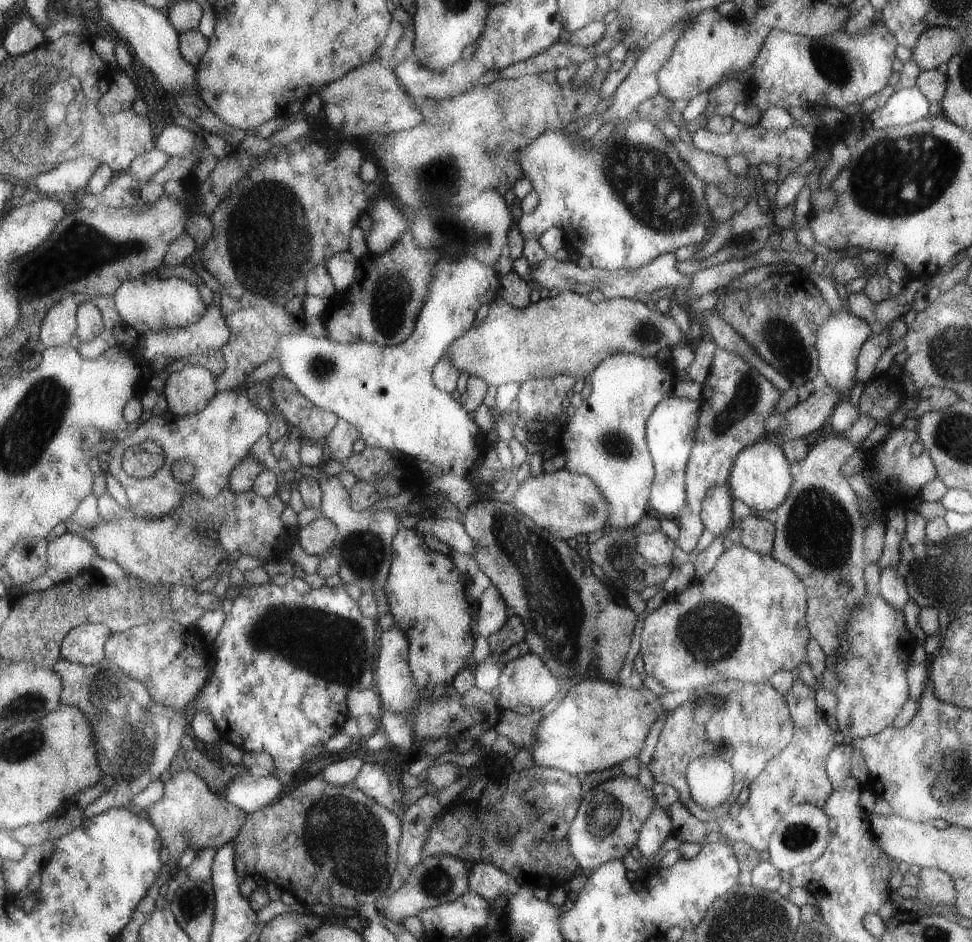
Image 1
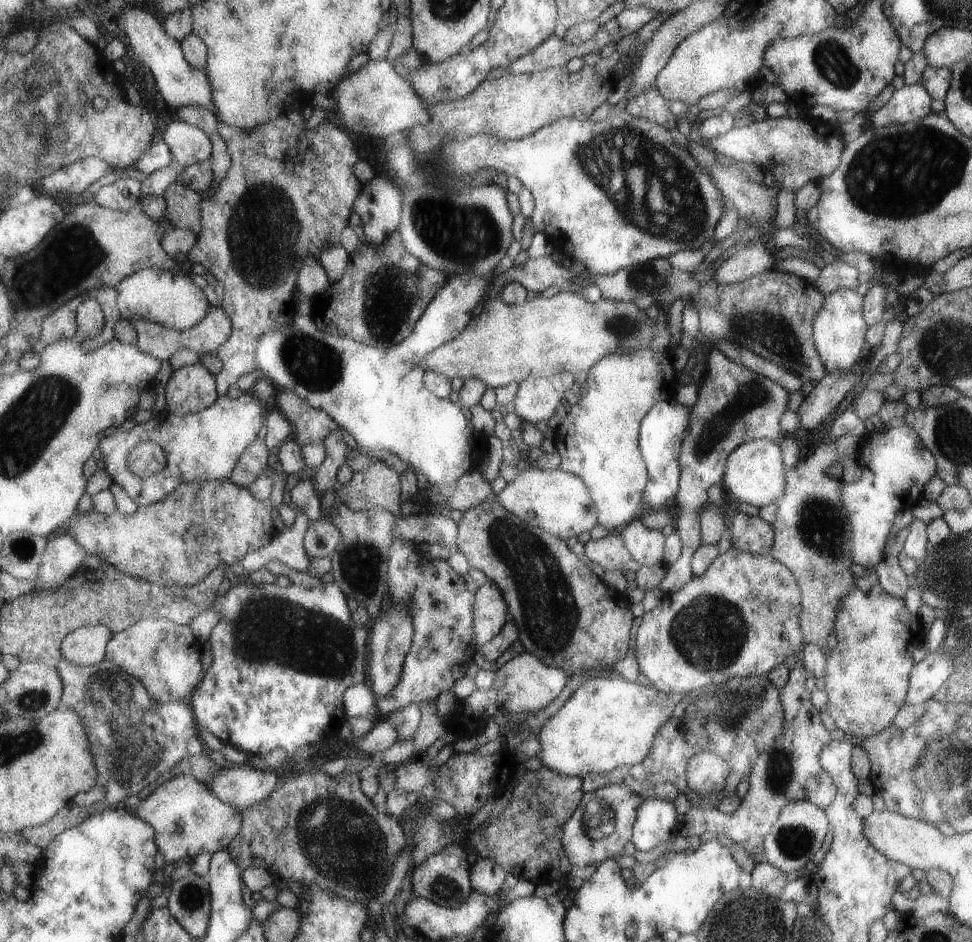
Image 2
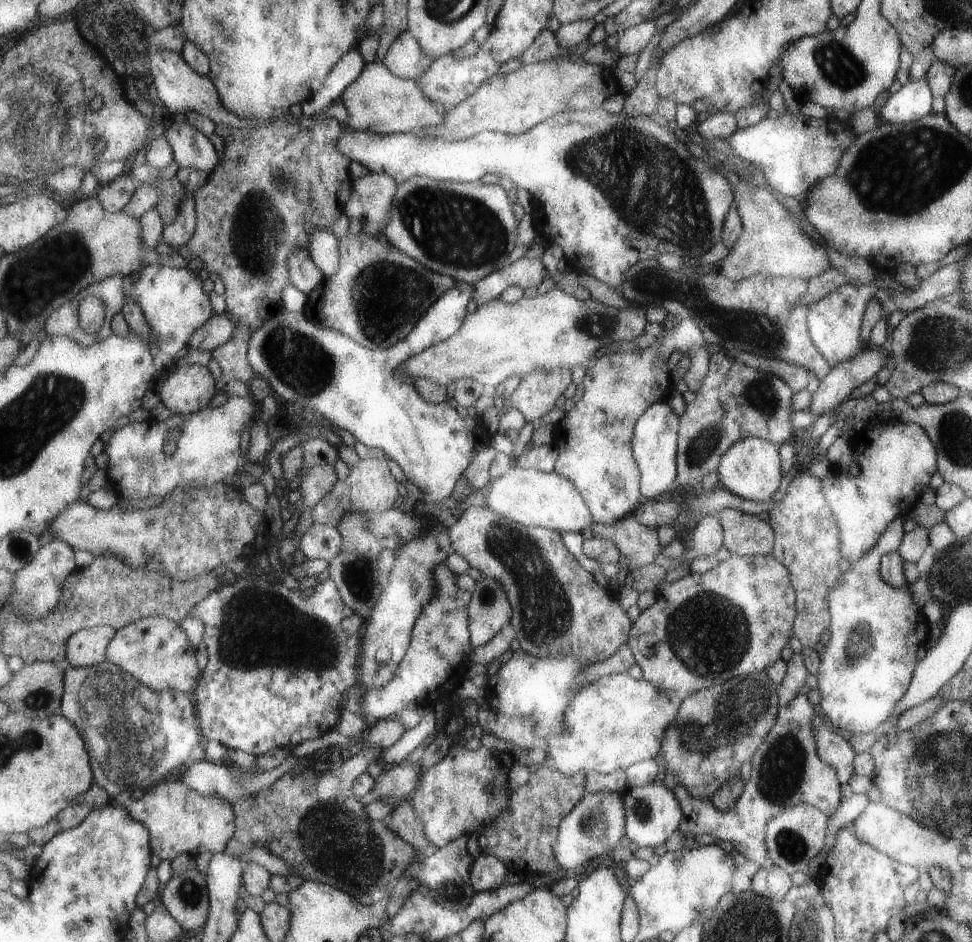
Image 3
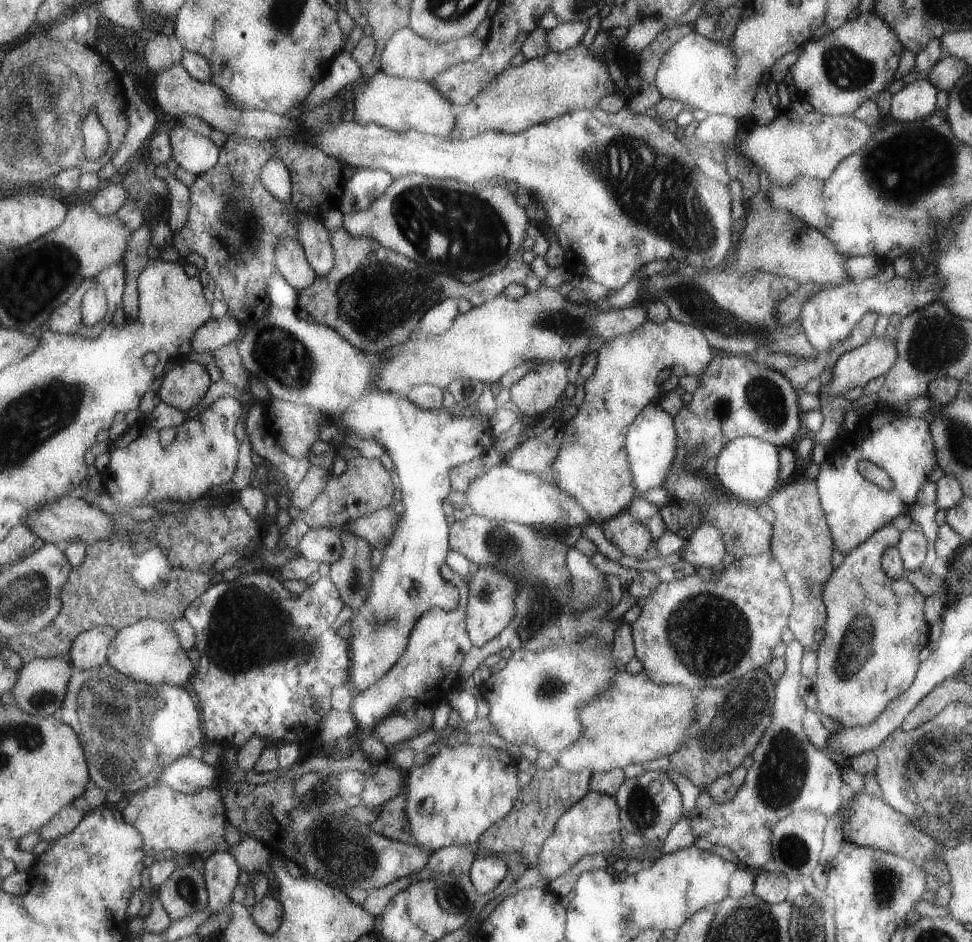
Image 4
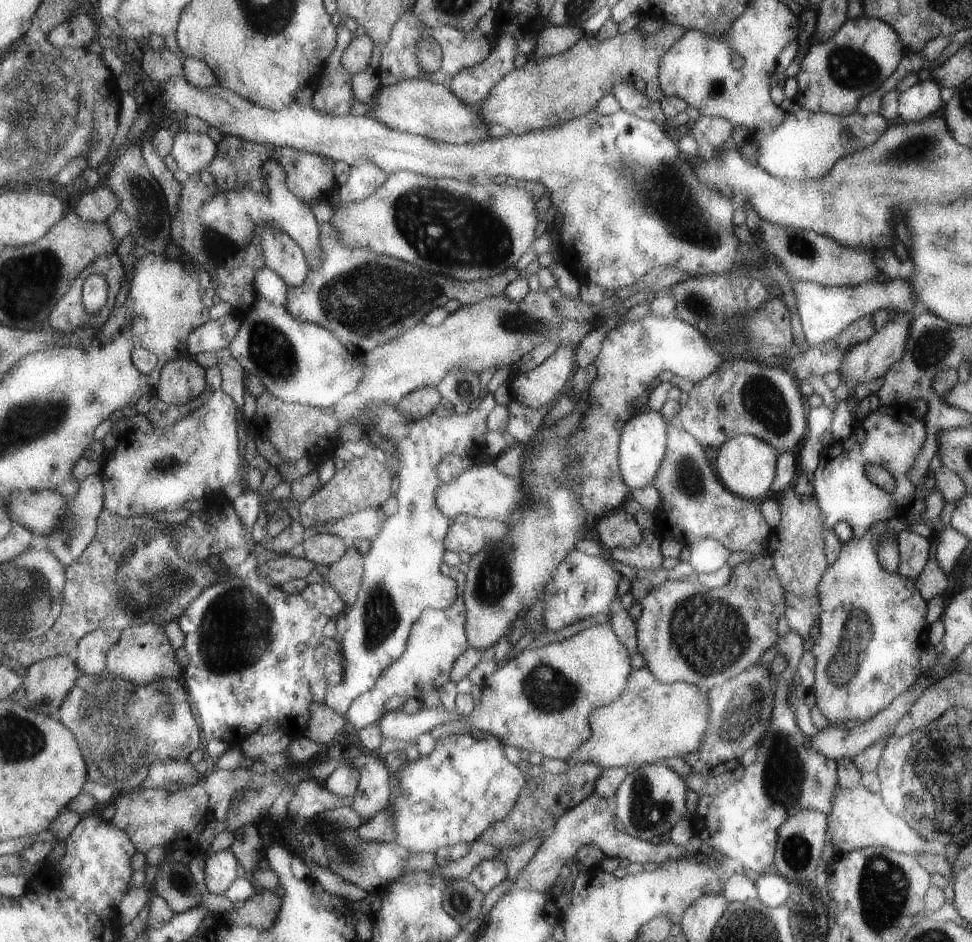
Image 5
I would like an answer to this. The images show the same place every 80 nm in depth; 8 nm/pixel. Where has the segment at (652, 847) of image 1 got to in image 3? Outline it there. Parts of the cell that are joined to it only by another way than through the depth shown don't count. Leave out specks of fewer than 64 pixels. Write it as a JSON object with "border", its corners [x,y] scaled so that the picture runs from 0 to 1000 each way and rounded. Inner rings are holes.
{"border":[[[675,823],[669,832],[665,834],[645,834],[637,842],[641,849],[641,860],[643,860],[642,875],[643,887],[656,899],[670,898],[676,900],[682,895],[697,875],[701,873],[701,856],[699,849],[694,847],[693,839],[686,835],[681,830],[681,824]]]}

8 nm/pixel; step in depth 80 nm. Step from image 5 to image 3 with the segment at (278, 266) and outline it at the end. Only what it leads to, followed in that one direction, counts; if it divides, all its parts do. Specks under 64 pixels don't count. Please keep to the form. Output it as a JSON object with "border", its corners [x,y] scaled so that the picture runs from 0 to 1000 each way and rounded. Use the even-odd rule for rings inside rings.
{"border":[[[309,264],[299,271],[296,279],[299,301],[319,314],[336,297],[334,290],[324,280],[316,264]]]}

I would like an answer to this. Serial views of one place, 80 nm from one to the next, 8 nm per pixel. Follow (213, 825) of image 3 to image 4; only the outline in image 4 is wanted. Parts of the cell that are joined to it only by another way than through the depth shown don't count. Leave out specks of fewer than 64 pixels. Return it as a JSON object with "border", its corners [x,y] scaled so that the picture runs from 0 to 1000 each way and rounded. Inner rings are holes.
{"border":[[[168,832],[156,833],[147,841],[137,842],[131,856],[124,860],[127,873],[137,875],[147,887],[147,902],[151,909],[176,901],[180,906],[193,907],[200,911],[221,903],[237,903],[234,896],[234,874],[231,840],[222,834],[205,839],[203,842],[188,842]]]}

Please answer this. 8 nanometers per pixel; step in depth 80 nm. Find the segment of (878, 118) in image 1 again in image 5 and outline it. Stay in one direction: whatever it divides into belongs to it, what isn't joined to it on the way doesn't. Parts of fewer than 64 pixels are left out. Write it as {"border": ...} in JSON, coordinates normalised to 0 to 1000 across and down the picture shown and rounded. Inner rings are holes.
{"border":[[[960,84],[943,85],[937,92],[924,100],[924,127],[943,130],[967,120],[970,110],[966,98],[966,90]]]}

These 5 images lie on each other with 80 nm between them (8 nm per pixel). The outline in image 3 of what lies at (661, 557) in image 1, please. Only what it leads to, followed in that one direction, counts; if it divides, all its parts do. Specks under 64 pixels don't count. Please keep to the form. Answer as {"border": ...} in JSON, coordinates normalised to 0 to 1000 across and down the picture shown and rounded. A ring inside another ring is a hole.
{"border":[[[651,549],[632,556],[610,556],[610,570],[629,573],[649,605],[671,598],[679,588],[675,563],[660,558]]]}

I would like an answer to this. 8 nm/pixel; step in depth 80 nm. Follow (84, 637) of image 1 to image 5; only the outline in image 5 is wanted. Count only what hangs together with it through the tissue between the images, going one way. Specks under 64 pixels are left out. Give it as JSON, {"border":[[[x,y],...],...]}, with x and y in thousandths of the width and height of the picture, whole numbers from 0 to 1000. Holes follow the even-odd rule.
{"border":[[[106,666],[93,671],[80,684],[76,692],[83,714],[102,715],[110,709],[112,692],[126,677],[126,671]]]}

